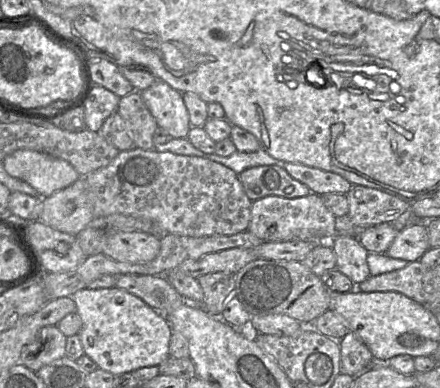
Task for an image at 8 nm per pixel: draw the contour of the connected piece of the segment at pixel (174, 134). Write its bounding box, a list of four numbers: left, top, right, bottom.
[140,80,191,138]

